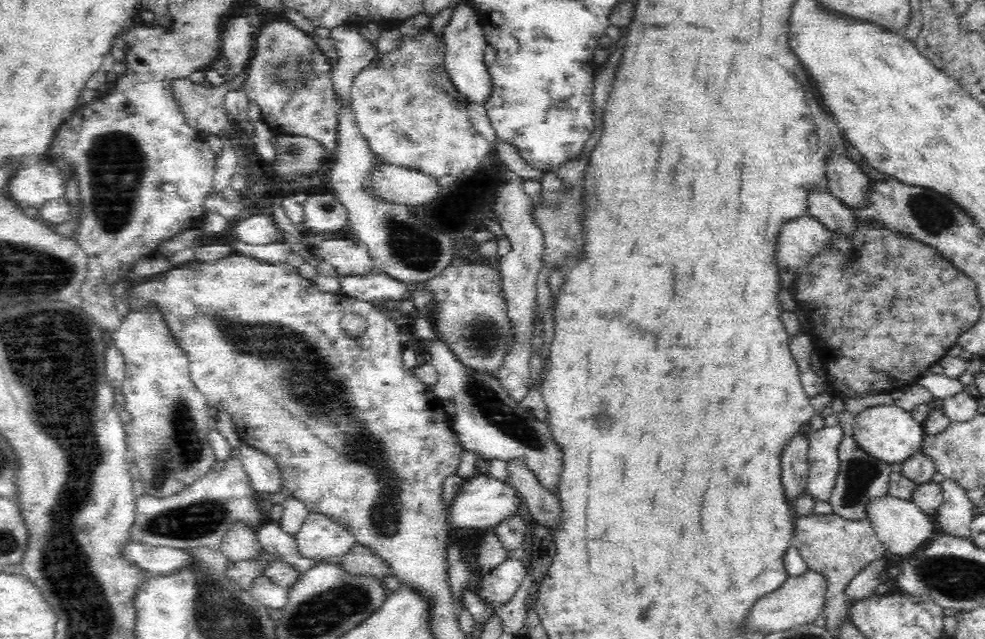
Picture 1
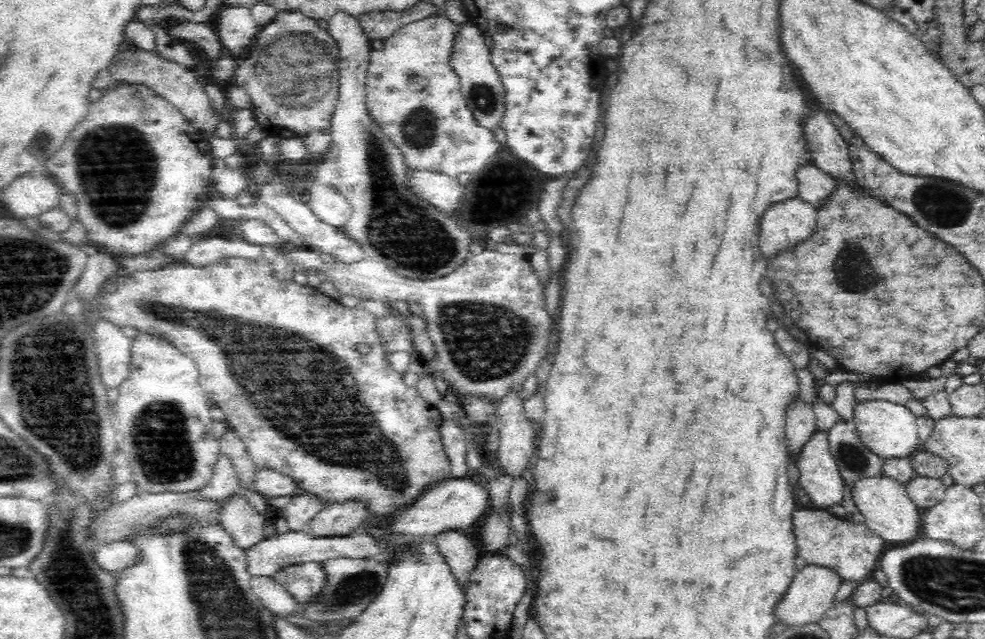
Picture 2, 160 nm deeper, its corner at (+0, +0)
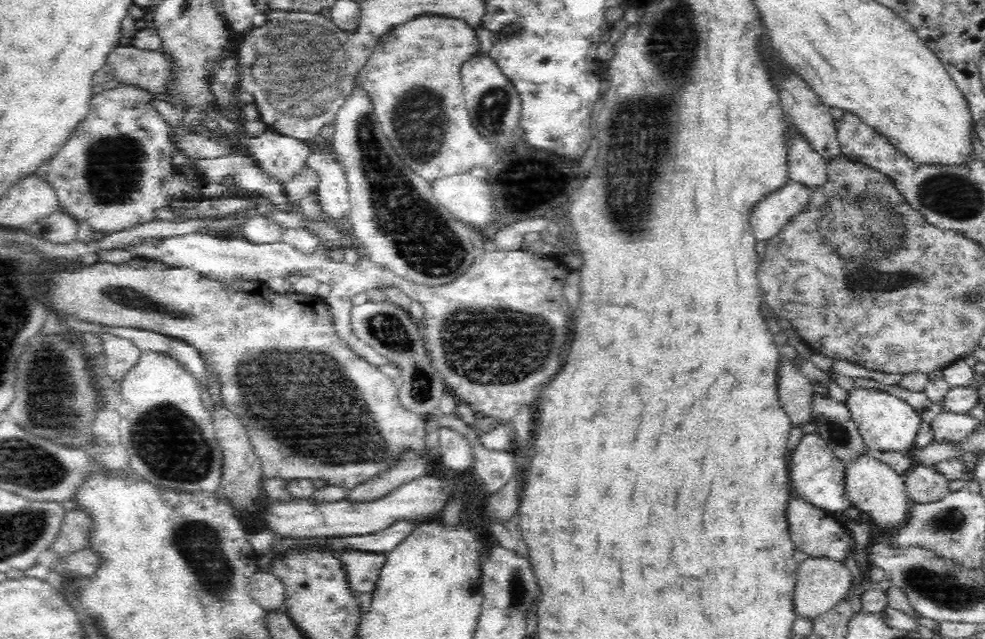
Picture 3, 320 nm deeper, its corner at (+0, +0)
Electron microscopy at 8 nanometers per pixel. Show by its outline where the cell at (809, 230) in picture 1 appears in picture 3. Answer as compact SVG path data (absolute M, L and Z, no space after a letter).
M788 180L762 200L754 202L750 210L750 228L757 240L770 240L776 236L794 214L802 212L802 206L810 202L811 187Z

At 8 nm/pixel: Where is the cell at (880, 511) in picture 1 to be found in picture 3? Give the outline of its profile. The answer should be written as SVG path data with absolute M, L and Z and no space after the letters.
M863 453L856 461L848 463L844 486L853 507L868 514L879 528L896 528L908 518L912 501L906 490L904 476L898 475L892 467L876 457Z

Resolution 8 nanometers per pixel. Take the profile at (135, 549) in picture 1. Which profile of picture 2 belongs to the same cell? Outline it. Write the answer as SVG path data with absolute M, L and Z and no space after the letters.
M114 541L109 543L100 543L94 548L92 558L96 558L98 567L107 572L123 570L126 566L134 564L138 558L138 547L126 541Z

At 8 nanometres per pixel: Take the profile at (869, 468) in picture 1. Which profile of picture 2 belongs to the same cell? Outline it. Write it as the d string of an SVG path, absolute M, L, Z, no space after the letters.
M840 416L827 431L832 457L836 460L842 474L842 479L845 482L844 502L842 502L842 506L844 506L847 513L845 519L850 521L850 523L862 524L865 522L865 516L855 506L850 488L854 482L860 481L862 478L879 476L883 472L884 458L873 454L864 445L864 442L862 442L862 439L858 435L856 423L853 421L844 420Z

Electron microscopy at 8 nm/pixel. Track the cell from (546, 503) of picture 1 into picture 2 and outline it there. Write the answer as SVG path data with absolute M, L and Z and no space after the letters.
M508 393L497 404L494 418L500 434L496 461L502 472L512 478L531 467L537 450L538 435L525 415L523 404L521 393Z

